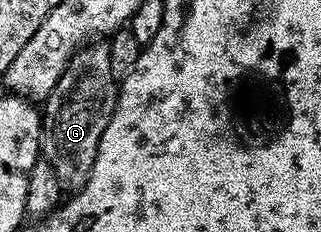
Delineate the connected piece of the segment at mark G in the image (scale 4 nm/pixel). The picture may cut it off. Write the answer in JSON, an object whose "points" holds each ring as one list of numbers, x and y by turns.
{"points":[[92,41,73,55,68,68,58,77,58,85,42,103,42,155,54,169,61,192,81,191,90,181,98,145,116,108,118,80,110,73,107,42]]}

